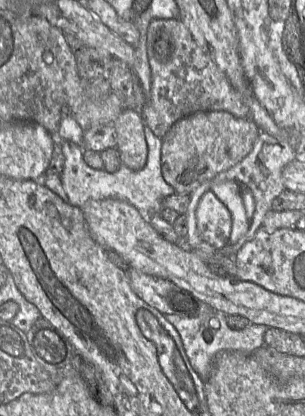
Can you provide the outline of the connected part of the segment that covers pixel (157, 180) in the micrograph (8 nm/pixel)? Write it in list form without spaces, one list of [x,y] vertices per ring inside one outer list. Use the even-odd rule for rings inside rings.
[[[145,124],[145,139],[148,146],[148,156],[145,166],[141,170],[132,170],[123,163],[114,173],[104,169],[96,170],[90,167],[83,158],[85,147],[71,141],[59,141],[65,157],[64,168],[60,174],[63,188],[71,205],[82,207],[89,200],[102,200],[106,198],[122,199],[133,205],[145,216],[160,214],[161,201],[176,191],[162,176],[161,147],[163,139],[157,137]]]

